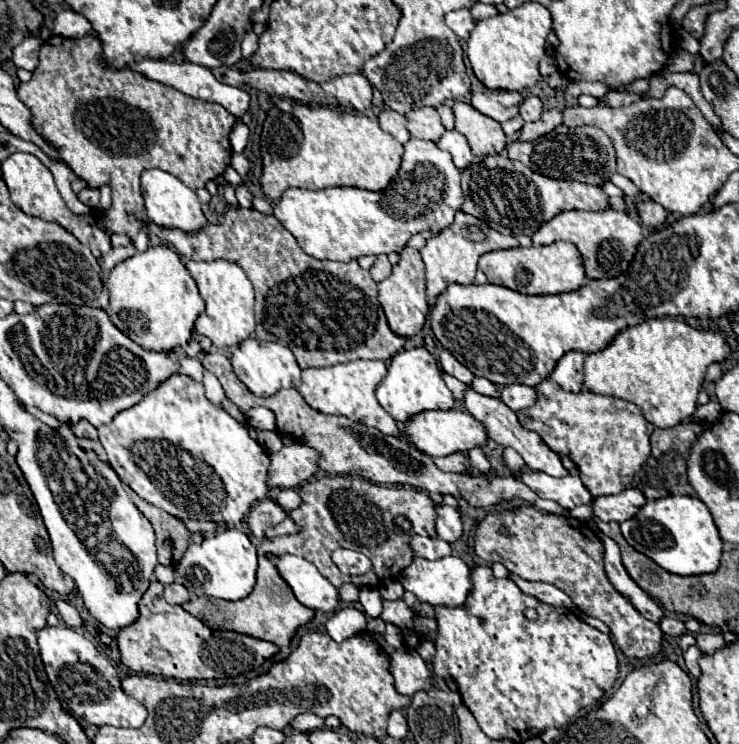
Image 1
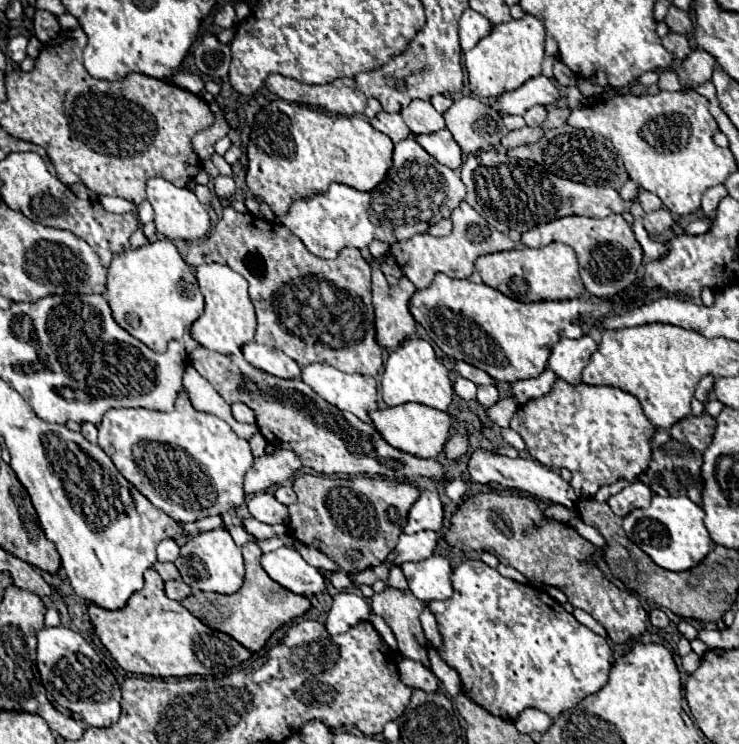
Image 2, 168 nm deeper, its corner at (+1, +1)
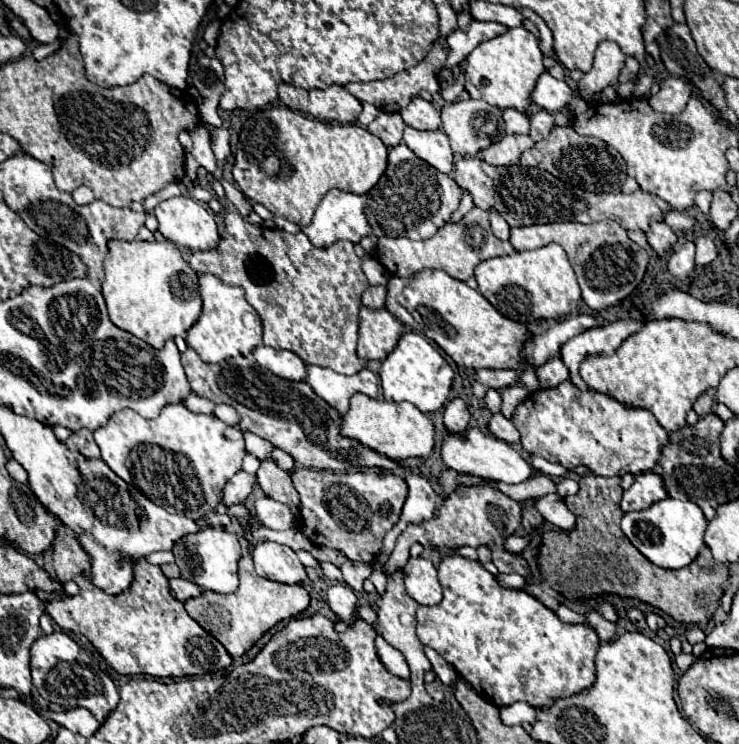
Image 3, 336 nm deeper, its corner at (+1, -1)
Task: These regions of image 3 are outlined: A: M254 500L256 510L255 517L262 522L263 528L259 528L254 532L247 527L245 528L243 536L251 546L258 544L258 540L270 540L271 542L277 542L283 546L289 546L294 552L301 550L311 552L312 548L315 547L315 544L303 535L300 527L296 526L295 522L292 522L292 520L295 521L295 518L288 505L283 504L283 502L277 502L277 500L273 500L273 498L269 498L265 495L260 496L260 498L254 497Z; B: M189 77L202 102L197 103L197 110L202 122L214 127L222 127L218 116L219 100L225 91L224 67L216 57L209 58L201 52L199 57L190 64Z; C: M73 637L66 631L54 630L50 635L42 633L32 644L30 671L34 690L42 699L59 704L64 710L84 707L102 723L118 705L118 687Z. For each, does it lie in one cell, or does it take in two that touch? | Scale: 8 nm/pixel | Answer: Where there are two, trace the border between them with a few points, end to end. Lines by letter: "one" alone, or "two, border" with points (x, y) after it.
A: two, border (263, 526), (273, 530), (284, 530), (294, 526)
B: one
C: one

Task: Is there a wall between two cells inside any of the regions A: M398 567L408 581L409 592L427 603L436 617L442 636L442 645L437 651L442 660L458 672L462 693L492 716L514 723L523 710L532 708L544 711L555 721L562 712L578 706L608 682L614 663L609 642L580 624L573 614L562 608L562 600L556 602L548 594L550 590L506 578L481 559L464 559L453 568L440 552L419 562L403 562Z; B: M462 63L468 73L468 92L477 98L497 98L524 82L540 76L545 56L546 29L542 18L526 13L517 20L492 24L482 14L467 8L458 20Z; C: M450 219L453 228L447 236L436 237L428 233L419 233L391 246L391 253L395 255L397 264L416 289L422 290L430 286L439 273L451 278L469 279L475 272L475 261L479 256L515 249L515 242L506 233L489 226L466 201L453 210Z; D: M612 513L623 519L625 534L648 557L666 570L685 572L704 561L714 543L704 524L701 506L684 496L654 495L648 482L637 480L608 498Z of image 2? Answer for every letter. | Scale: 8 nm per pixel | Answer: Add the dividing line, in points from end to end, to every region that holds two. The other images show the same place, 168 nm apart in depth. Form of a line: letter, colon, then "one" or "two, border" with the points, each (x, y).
A: two, border (453, 568), (451, 573), (453, 593), (447, 599), (426, 602)
B: two, border (493, 25), (470, 49), (463, 52)
C: one
D: two, border (653, 494), (650, 503), (646, 507), (634, 509), (622, 518)

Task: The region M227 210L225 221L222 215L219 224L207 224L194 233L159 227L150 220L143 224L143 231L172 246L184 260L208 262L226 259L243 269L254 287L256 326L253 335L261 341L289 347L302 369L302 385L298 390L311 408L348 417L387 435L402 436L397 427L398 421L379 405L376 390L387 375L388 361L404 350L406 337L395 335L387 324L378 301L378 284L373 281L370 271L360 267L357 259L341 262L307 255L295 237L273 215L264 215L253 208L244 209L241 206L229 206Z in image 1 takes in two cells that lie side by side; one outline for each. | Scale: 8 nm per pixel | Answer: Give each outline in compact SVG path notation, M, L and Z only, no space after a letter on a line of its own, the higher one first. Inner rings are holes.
M229 206L227 210L225 221L222 215L219 224L207 224L194 233L159 227L150 220L143 224L143 231L172 246L184 260L208 262L226 259L241 267L254 287L256 326L253 335L261 341L289 347L302 370L356 360L380 360L388 363L393 356L404 350L406 337L399 337L391 331L378 301L378 284L373 281L369 270L360 267L357 259L347 262L315 259L299 247L295 237L275 216L241 206Z
M356 360L328 367L310 367L302 370L302 385L298 390L311 408L326 414L348 417L387 435L402 436L397 427L398 421L383 410L376 397L377 386L387 375L387 366L386 361Z

